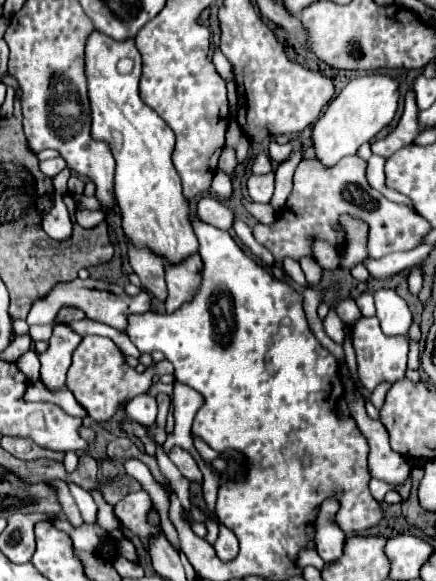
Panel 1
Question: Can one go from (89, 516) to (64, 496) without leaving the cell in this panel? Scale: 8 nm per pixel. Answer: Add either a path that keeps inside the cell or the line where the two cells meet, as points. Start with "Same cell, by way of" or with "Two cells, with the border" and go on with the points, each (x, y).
Two cells, with the border (68, 484), (70, 493), (72, 494), (72, 496), (75, 499), (75, 502), (77, 503), (84, 523)

